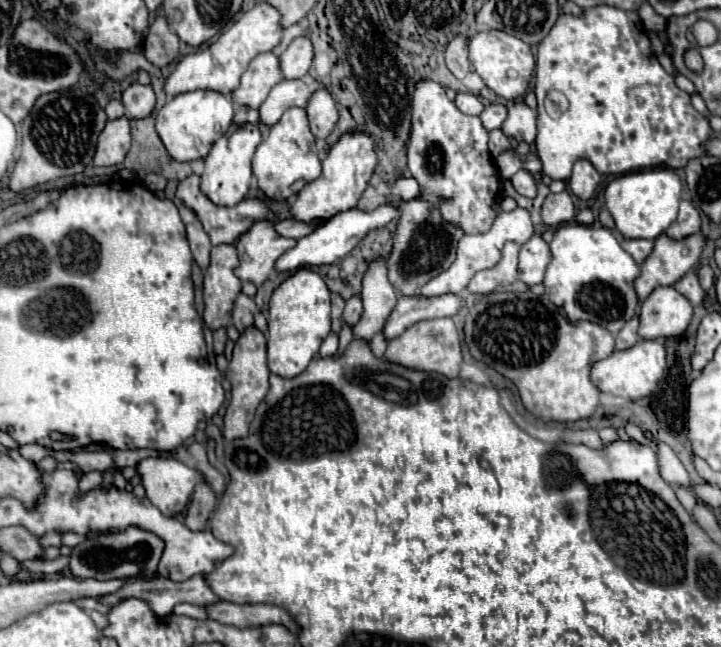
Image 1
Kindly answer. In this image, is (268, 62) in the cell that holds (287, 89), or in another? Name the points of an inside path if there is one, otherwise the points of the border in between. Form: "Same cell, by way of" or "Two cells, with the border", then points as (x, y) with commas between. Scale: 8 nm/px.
Two cells, with the border (259, 109), (262, 107), (262, 104), (266, 101), (266, 98), (268, 97), (270, 90), (272, 90), (274, 86), (277, 86), (284, 79)

